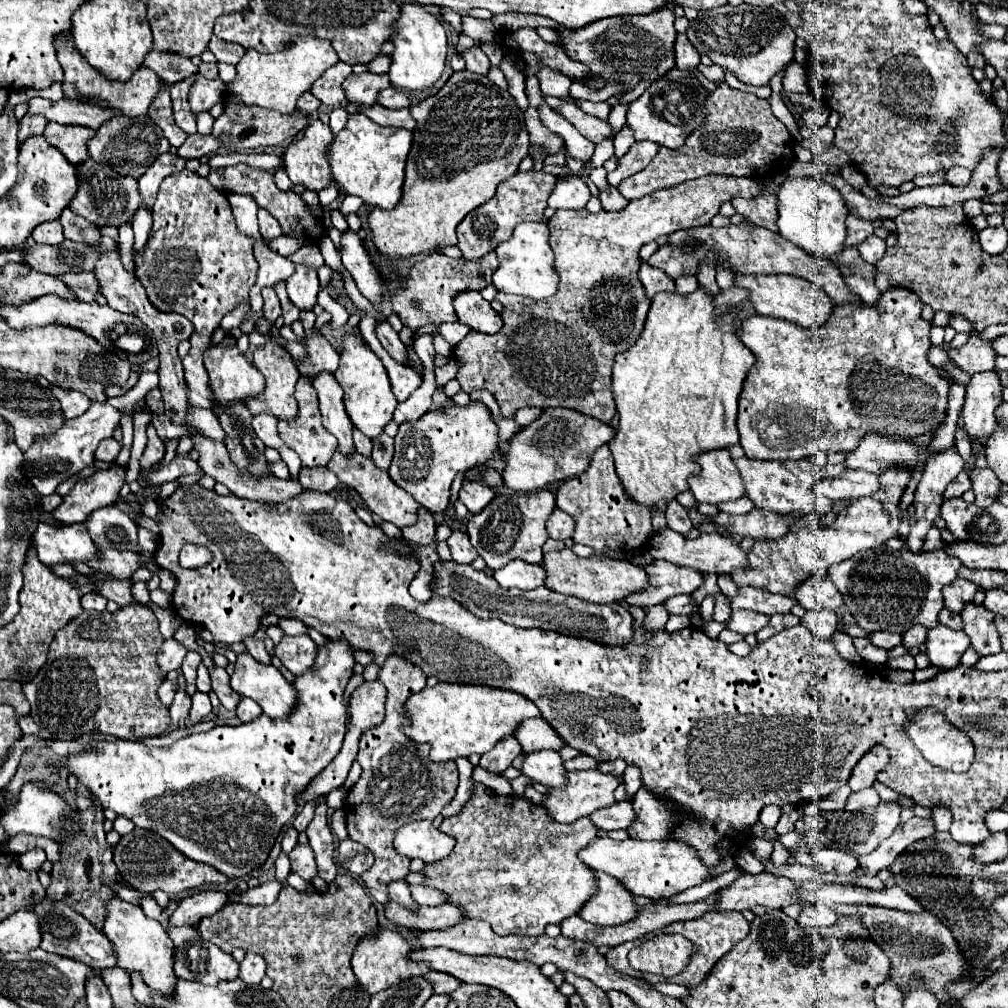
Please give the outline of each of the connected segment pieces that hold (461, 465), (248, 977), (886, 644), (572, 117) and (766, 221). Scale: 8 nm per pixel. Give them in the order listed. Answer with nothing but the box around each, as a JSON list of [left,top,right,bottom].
[[389,401,499,513],[239,953,265,985],[871,631,903,649],[547,97,613,143],[733,195,777,231]]

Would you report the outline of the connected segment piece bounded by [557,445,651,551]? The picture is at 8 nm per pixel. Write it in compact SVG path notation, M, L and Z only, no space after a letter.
M607 445L599 447L593 453L591 465L579 477L567 479L557 491L557 507L569 515L575 515L575 533L573 541L581 545L589 545L595 551L605 547L611 549L639 549L645 547L647 537L651 533L651 511L643 505L633 503L619 483L615 475L613 457Z

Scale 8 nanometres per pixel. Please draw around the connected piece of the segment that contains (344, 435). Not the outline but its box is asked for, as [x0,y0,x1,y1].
[311,371,355,455]

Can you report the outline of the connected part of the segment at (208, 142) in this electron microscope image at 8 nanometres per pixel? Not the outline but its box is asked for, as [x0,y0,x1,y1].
[177,133,219,159]

